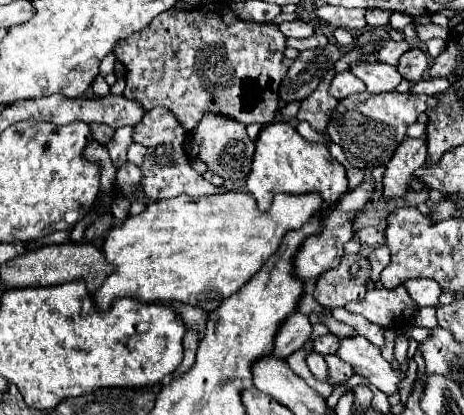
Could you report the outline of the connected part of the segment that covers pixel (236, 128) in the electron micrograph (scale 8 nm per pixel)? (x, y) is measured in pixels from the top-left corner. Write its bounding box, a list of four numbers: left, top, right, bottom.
[192,115,254,181]

